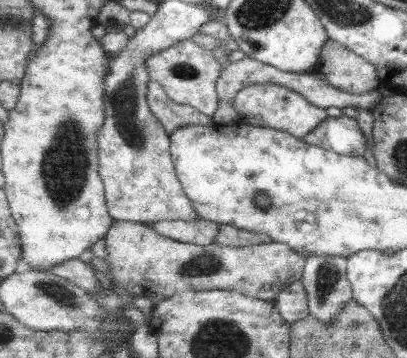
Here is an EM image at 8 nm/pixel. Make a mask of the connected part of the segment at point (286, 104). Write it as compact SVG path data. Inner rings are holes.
M250 84L238 91L233 100L239 122L256 125L257 127L270 127L288 132L301 139L312 132L325 118L328 118L325 108L318 108L310 104L298 92L278 84Z

